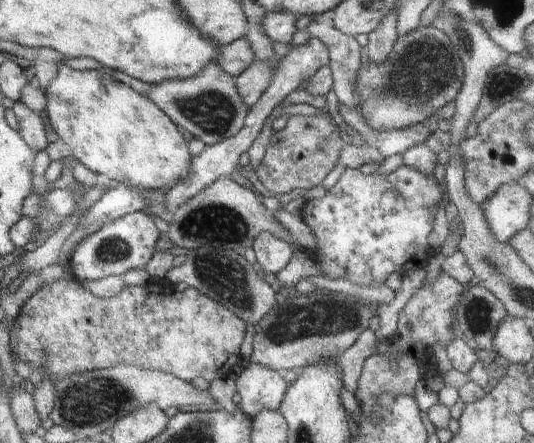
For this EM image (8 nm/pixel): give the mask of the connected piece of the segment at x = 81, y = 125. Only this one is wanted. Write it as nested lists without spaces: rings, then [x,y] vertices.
[[[64,64],[45,91],[46,113],[59,137],[69,145],[74,156],[84,167],[98,173],[106,181],[117,180],[145,190],[170,187],[189,174],[192,159],[186,142],[188,137],[175,123],[146,96],[122,83],[107,70],[79,70]]]

